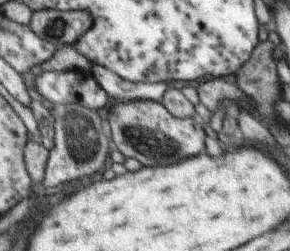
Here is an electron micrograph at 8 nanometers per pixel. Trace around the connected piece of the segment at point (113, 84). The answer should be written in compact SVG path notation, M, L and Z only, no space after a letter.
M93 64L89 71L109 94L112 102L140 99L160 102L167 89L167 83L133 83L124 80L102 65Z

